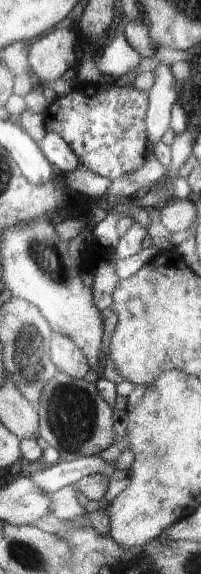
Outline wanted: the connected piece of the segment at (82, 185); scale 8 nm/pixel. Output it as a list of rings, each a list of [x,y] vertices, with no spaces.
[[[80,166],[65,176],[64,182],[70,192],[84,194],[85,196],[102,200],[108,194],[112,181]]]

